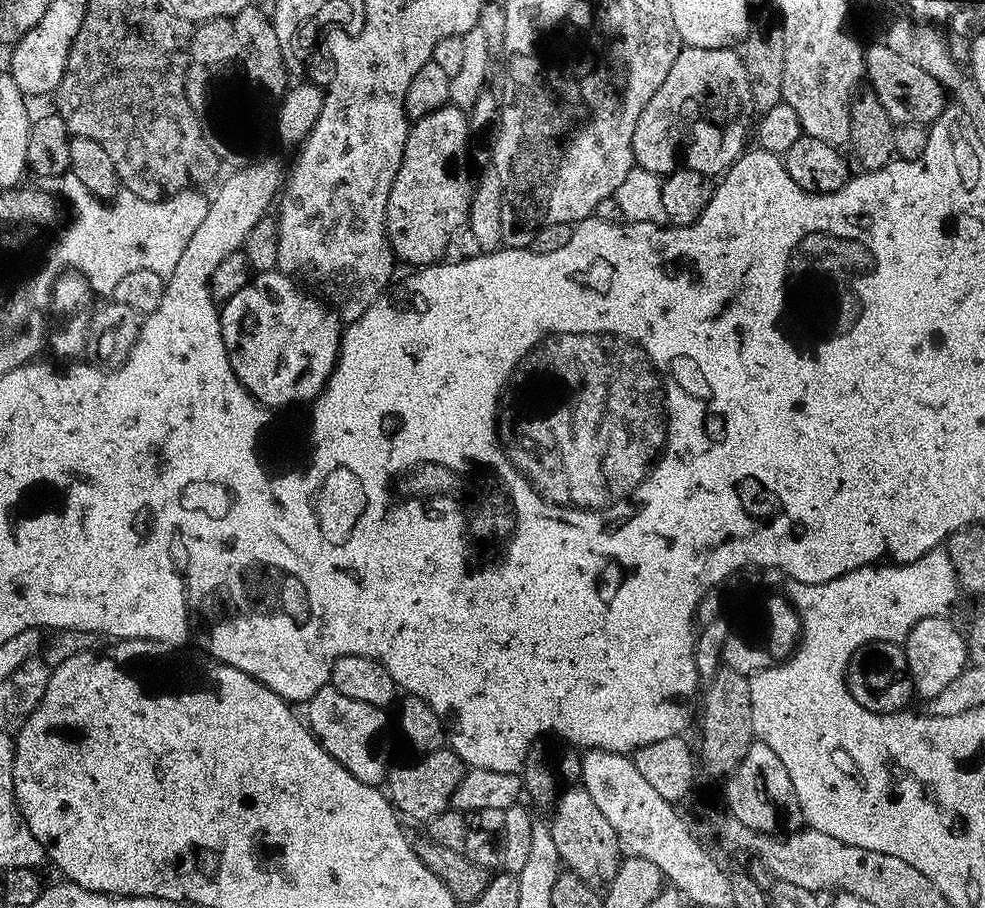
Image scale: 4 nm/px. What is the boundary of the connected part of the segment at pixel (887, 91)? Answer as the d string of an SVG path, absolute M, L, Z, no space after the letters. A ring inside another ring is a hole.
M883 42L868 44L864 50L864 75L867 87L876 95L878 102L886 110L892 123L898 124L922 124L931 125L944 113L946 107L946 93L944 87L926 74L914 62L906 62L902 54L894 54L890 46Z

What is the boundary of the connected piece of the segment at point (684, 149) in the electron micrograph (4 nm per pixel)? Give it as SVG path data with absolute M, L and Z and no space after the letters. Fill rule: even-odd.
M681 47L678 58L674 58L674 66L670 66L670 74L658 86L654 98L646 102L646 110L642 110L638 118L638 126L634 126L634 158L639 167L657 174L675 172L678 168L698 170L713 178L728 171L733 162L745 151L750 129L754 124L754 109L751 100L750 79L747 78L741 53L731 48L689 48Z

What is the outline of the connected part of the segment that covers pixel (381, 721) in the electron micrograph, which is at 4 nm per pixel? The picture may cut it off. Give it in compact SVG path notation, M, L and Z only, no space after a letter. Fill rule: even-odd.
M330 686L318 690L307 700L308 716L306 723L312 735L320 745L332 755L358 782L375 784L385 783L390 759L384 753L384 735L388 732L388 712L378 706L370 706L370 702L358 702L354 698L346 698L346 694L338 694Z

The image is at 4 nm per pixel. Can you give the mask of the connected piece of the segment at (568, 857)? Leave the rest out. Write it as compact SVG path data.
M568 786L557 796L552 810L550 825L563 867L590 885L607 885L620 869L622 845L614 826L598 810L594 798L582 786Z

